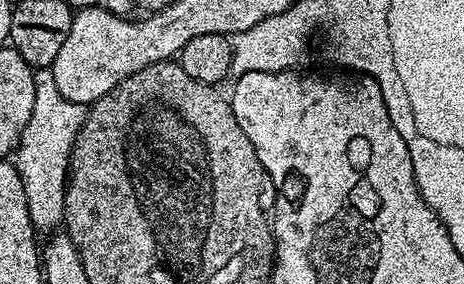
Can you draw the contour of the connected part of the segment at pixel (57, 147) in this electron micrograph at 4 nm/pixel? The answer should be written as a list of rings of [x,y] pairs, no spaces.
[[[41,68],[35,74],[35,105],[29,117],[29,126],[21,134],[17,149],[17,167],[23,180],[29,202],[29,214],[36,229],[58,229],[63,223],[63,199],[67,193],[67,178],[71,166],[71,148],[83,125],[84,105],[69,102],[57,90],[50,68]]]

